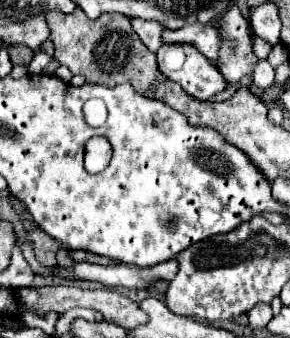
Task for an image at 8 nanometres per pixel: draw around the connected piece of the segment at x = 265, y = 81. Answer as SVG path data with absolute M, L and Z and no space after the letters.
M264 59L264 61L258 61L256 65L256 73L254 73L254 85L258 89L268 89L272 83L274 83L274 69L270 67L270 63Z

